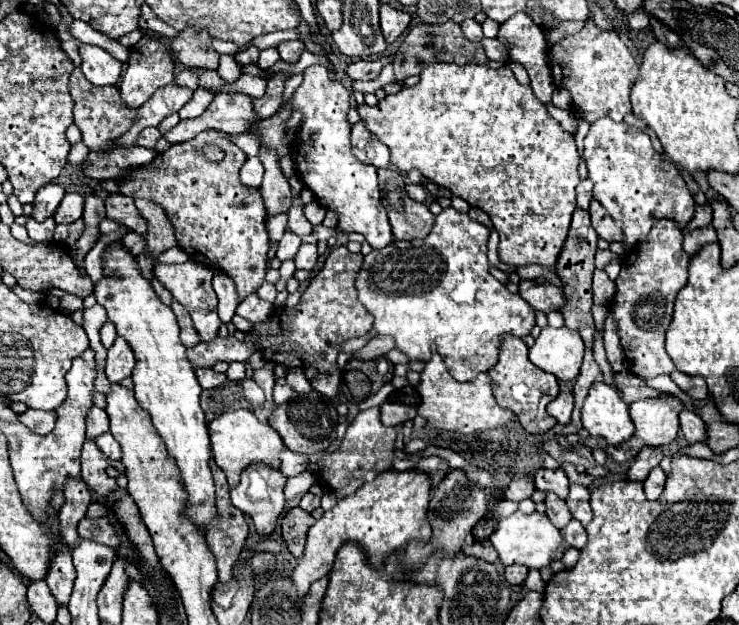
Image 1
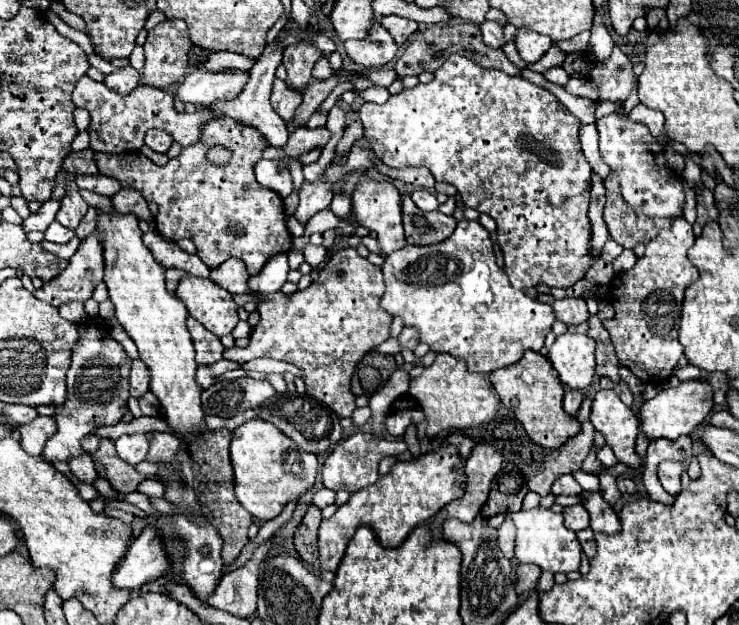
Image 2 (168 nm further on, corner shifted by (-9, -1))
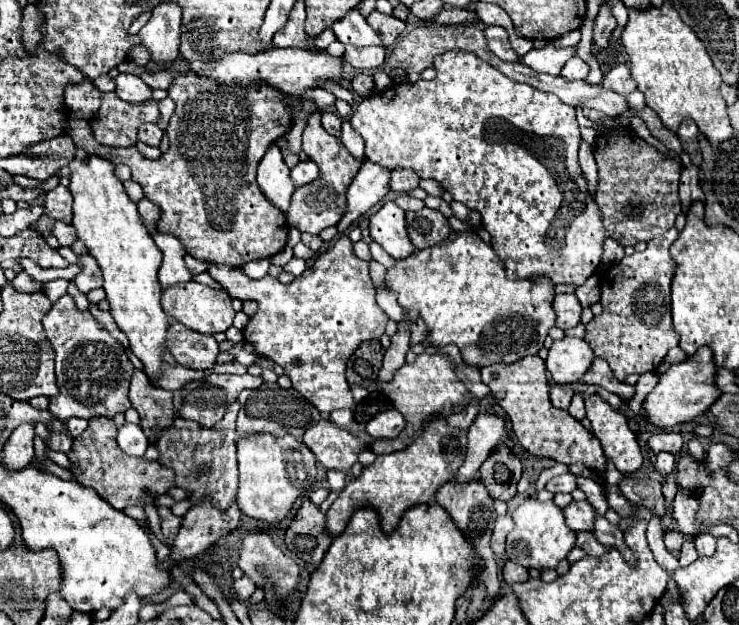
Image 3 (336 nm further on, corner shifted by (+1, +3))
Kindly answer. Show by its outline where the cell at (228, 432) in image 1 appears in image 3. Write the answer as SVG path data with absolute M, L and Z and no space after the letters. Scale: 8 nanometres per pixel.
M257 434L237 442L239 492L237 504L245 516L263 522L281 522L295 500L307 492L317 478L317 460L309 448L293 436L277 438L273 434Z

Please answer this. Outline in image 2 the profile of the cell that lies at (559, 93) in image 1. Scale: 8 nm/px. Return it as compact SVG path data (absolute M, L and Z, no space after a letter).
M567 82L565 90L573 96L583 96L583 98L597 102L597 90L589 82Z

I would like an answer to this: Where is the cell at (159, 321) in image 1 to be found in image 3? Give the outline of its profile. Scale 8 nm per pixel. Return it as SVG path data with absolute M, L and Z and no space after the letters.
M77 148L69 170L73 226L103 272L103 290L111 304L109 312L113 320L129 338L131 352L143 362L145 374L155 382L161 374L161 354L167 350L165 336L169 328L169 316L161 308L161 286L157 280L163 254L147 232L137 204L125 194L123 182L115 176L115 164Z

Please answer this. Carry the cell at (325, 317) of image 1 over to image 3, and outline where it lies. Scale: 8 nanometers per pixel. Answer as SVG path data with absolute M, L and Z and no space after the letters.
M339 236L339 240L315 260L313 268L305 270L291 284L281 284L271 276L251 280L239 268L225 264L211 264L209 274L231 298L243 302L255 300L259 304L259 310L243 328L243 338L253 344L259 356L283 366L293 388L305 400L313 402L319 412L355 406L345 378L347 360L361 342L381 338L389 318L375 302L369 264L355 256L349 236Z

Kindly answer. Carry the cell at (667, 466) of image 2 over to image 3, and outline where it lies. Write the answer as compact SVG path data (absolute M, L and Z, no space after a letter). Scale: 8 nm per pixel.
M659 452L657 454L657 466L655 466L655 470L661 476L669 476L675 470L675 456L669 454L669 452Z

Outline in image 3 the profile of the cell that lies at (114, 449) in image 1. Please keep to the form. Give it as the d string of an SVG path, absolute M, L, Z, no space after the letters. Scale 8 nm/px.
M125 424L125 426L119 428L117 444L121 446L123 452L127 452L131 456L143 456L145 450L147 450L147 446L149 446L149 440L143 434L141 426L137 426L137 424Z

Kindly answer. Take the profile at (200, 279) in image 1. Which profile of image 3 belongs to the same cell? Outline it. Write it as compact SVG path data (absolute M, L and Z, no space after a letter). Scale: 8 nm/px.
M183 282L183 284L167 288L161 296L161 304L163 304L163 310L171 318L175 318L177 322L185 324L187 328L191 328L195 332L209 334L209 336L231 328L233 318L235 318L235 310L231 306L231 296L225 290L217 290L217 288L199 284L199 282Z

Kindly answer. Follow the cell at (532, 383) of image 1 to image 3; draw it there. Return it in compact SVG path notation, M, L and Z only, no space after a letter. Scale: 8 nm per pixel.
M527 356L515 364L489 364L481 368L481 378L491 388L491 394L497 400L497 404L509 414L513 432L529 454L541 458L553 458L561 464L567 464L571 474L585 476L601 484L603 494L607 496L605 490L607 458L601 450L601 444L567 410L559 410L551 404L545 362L539 356Z

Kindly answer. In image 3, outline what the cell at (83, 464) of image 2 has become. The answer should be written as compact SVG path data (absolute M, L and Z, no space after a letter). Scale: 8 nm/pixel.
M49 430L47 438L45 438L45 444L51 448L51 450L59 450L59 452L69 452L71 450L71 444L73 444L73 438L67 434L67 432L53 432Z

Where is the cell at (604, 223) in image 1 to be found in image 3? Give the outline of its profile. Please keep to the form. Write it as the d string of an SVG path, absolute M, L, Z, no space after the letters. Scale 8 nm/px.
M613 128L597 136L595 160L599 168L595 202L603 212L603 226L609 238L617 240L621 246L635 246L673 228L681 212L677 194L681 164L677 158L661 154L655 146L633 134L631 128Z

